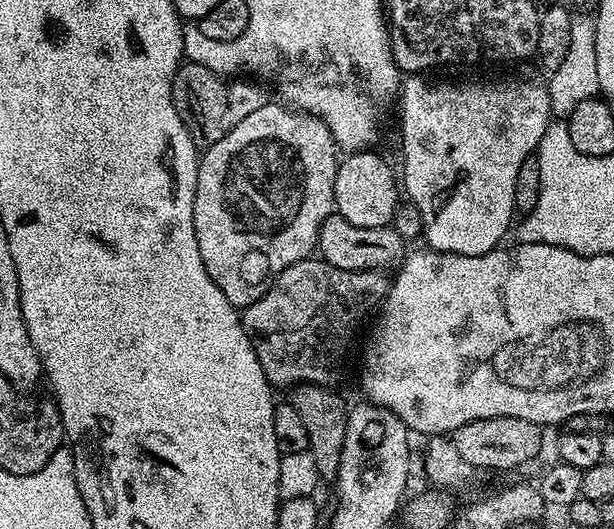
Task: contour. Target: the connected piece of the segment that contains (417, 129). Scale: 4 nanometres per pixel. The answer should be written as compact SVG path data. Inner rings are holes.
M408 74L403 77L398 93L400 99L400 144L404 147L404 176L402 172L402 188L407 199L418 206L418 214L422 214L424 223L423 239L428 240L427 247L434 252L449 252L450 254L466 254L481 256L501 247L504 235L512 224L512 216L516 212L514 190L518 186L518 170L522 162L529 159L540 147L542 134L546 134L554 113L550 106L550 94L543 83L536 80L523 80L520 76L508 76L505 80L464 80L461 84L451 84L444 80L427 80L424 74Z

